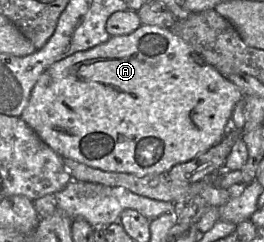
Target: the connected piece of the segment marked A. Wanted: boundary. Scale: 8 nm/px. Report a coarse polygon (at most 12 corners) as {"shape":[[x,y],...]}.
{"shape":[[170,28],[75,52],[20,117],[63,158],[167,173],[243,96]]}

